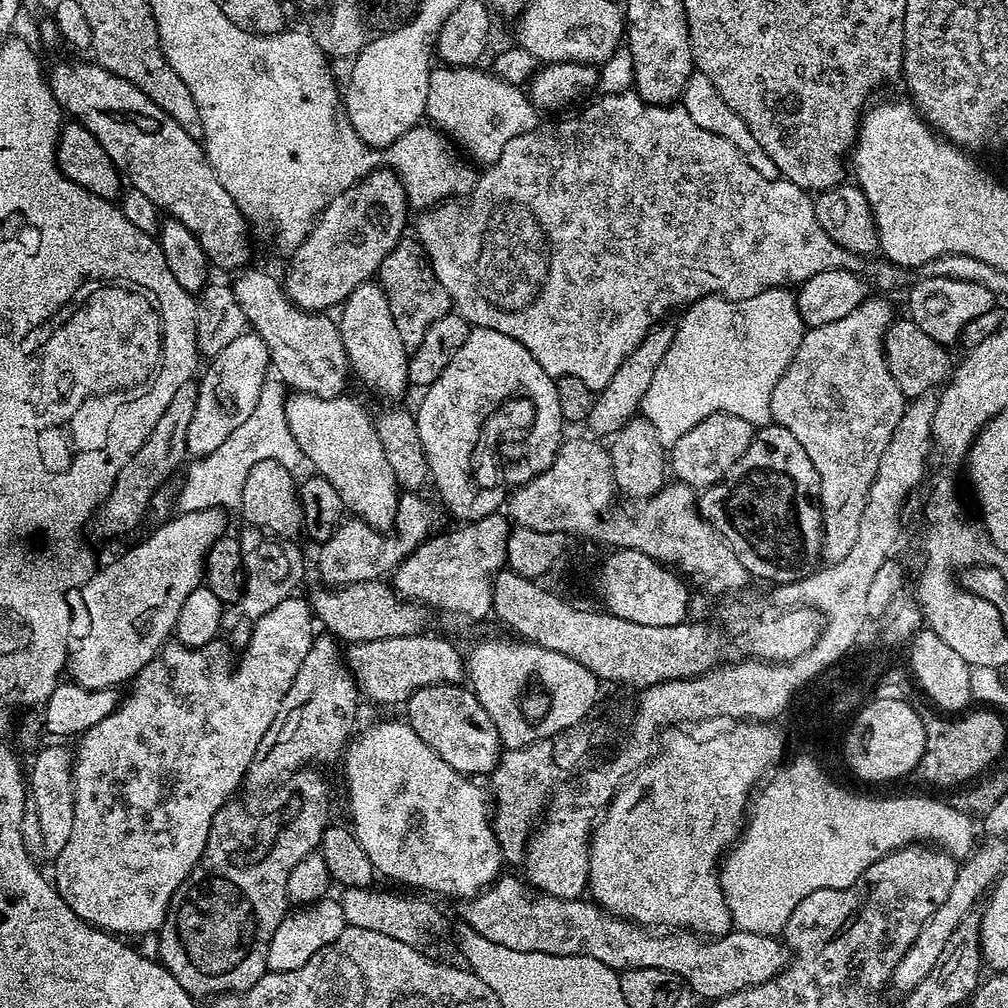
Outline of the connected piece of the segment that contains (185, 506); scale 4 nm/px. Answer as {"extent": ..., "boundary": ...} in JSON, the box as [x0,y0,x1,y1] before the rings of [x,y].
{"extent":[178,378,306,513],"boundary":[[[276,378],[267,379],[263,386],[258,402],[252,415],[240,425],[238,430],[234,431],[228,437],[224,444],[221,444],[214,453],[208,456],[195,459],[194,463],[188,470],[184,484],[178,496],[178,507],[180,512],[192,513],[200,512],[203,509],[219,508],[221,510],[237,509],[240,505],[242,489],[246,484],[248,473],[255,464],[262,461],[276,461],[286,468],[290,473],[299,473],[300,467],[305,467],[306,461],[304,455],[300,452],[298,442],[294,438],[294,434],[290,434],[290,426],[286,422],[285,402],[288,397],[287,387],[282,381]]]}

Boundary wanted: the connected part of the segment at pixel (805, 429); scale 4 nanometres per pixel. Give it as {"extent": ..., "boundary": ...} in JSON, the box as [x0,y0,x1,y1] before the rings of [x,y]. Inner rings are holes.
{"extent":[772,298,906,564],"boundary":[[[869,298],[858,310],[846,314],[846,318],[838,318],[838,322],[830,322],[830,326],[808,328],[798,354],[782,374],[778,386],[774,386],[772,419],[802,442],[802,450],[810,454],[810,462],[814,462],[820,479],[820,523],[824,529],[820,555],[828,564],[842,562],[858,539],[858,522],[862,522],[866,494],[874,482],[878,462],[882,462],[882,450],[886,450],[906,407],[906,398],[898,390],[898,382],[894,382],[894,374],[890,374],[884,357],[884,336],[893,319],[894,313],[886,301]]]}

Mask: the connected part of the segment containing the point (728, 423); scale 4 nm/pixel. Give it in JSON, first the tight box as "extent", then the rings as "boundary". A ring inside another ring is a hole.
{"extent":[670,412,754,490],"boundary":[[[724,412],[714,414],[694,430],[686,430],[682,438],[678,438],[676,444],[670,448],[670,472],[681,484],[689,484],[693,490],[709,488],[711,484],[717,484],[724,479],[724,475],[733,468],[746,454],[746,450],[752,444],[754,426],[737,416],[727,416]]]}

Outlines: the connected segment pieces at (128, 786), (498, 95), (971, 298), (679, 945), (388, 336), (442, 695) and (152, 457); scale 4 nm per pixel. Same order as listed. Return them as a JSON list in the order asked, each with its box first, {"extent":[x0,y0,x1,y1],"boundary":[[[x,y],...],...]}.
[{"extent":[50,599,314,938],"boundary":[[[296,599],[282,601],[251,625],[248,645],[233,672],[232,656],[221,642],[204,648],[188,648],[179,642],[165,644],[131,681],[128,697],[119,701],[119,707],[75,741],[74,822],[66,846],[54,858],[56,869],[50,876],[66,906],[93,928],[120,938],[143,938],[159,933],[164,925],[178,886],[186,882],[206,850],[214,816],[235,797],[236,787],[245,783],[248,767],[269,739],[282,698],[286,698],[286,690],[290,690],[302,658],[310,650],[314,639],[312,606],[307,599]]]},{"extent":[425,64,540,166],"boundary":[[[444,64],[433,67],[427,91],[425,115],[439,131],[450,137],[462,150],[464,148],[470,154],[471,161],[480,166],[491,166],[496,163],[501,157],[504,142],[510,141],[511,138],[520,137],[522,134],[539,127],[540,124],[539,109],[519,85],[492,75],[489,71],[485,70],[484,72],[478,66],[454,68]]]},{"extent":[907,276,993,346],"boundary":[[[924,276],[908,292],[907,315],[919,326],[922,334],[930,334],[930,338],[934,338],[938,343],[952,346],[959,341],[960,332],[968,322],[978,318],[978,314],[986,314],[986,310],[993,307],[992,293],[974,282]]]},{"extent":[463,874,790,1002],"boundary":[[[507,874],[479,896],[471,897],[463,908],[463,923],[498,946],[522,952],[594,958],[618,974],[639,968],[662,970],[685,980],[697,997],[705,996],[708,1002],[770,982],[790,963],[787,947],[775,936],[739,930],[715,938],[701,938],[687,930],[668,934],[672,936],[651,936],[645,927],[604,911],[591,899],[559,900],[537,894],[527,883],[519,884]]]},{"extent":[338,282,410,400],"boundary":[[[365,282],[349,294],[339,309],[338,325],[342,345],[348,355],[348,367],[370,391],[384,400],[396,400],[410,388],[408,362],[410,349],[402,342],[390,314],[390,302],[376,282]]]},{"extent":[406,684,502,778],"boundary":[[[439,684],[420,688],[408,697],[407,708],[406,723],[412,727],[414,734],[418,734],[418,738],[422,738],[422,742],[426,742],[426,746],[430,746],[430,750],[434,750],[434,754],[442,758],[442,762],[446,762],[446,766],[458,770],[463,776],[469,778],[487,777],[495,770],[502,755],[500,736],[490,722],[486,710],[482,710],[482,704],[478,702],[478,698],[467,687],[460,684]]]},{"extent":[90,382,197,540],"boundary":[[[192,382],[185,384],[174,394],[172,407],[164,411],[162,418],[158,418],[154,430],[150,430],[146,442],[138,446],[134,458],[130,458],[130,462],[122,466],[114,486],[98,509],[98,515],[91,521],[90,532],[92,528],[94,535],[101,536],[104,540],[112,540],[115,536],[126,535],[143,518],[148,503],[156,496],[156,491],[179,470],[180,463],[189,455],[187,426],[190,421],[189,414],[195,410],[196,398],[197,385]]]}]

